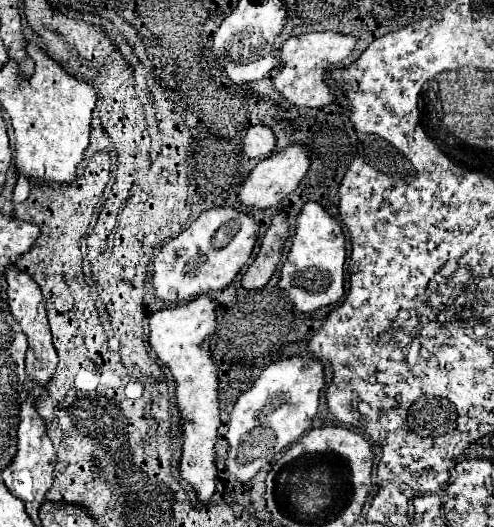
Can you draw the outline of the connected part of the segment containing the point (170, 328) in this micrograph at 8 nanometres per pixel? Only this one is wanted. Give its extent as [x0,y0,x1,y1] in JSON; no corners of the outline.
[149,296,219,502]

